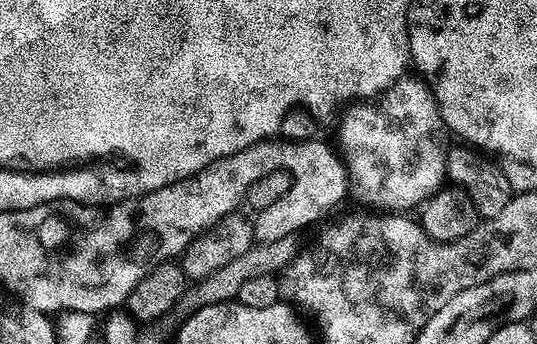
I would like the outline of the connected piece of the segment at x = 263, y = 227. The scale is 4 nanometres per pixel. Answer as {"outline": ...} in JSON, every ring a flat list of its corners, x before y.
{"outline":[[331,143,325,148,304,150,304,164,291,168,292,185,278,202,255,213,254,232,263,242,303,233,303,228,316,224,331,208,336,208,350,192,350,169,345,157]]}

